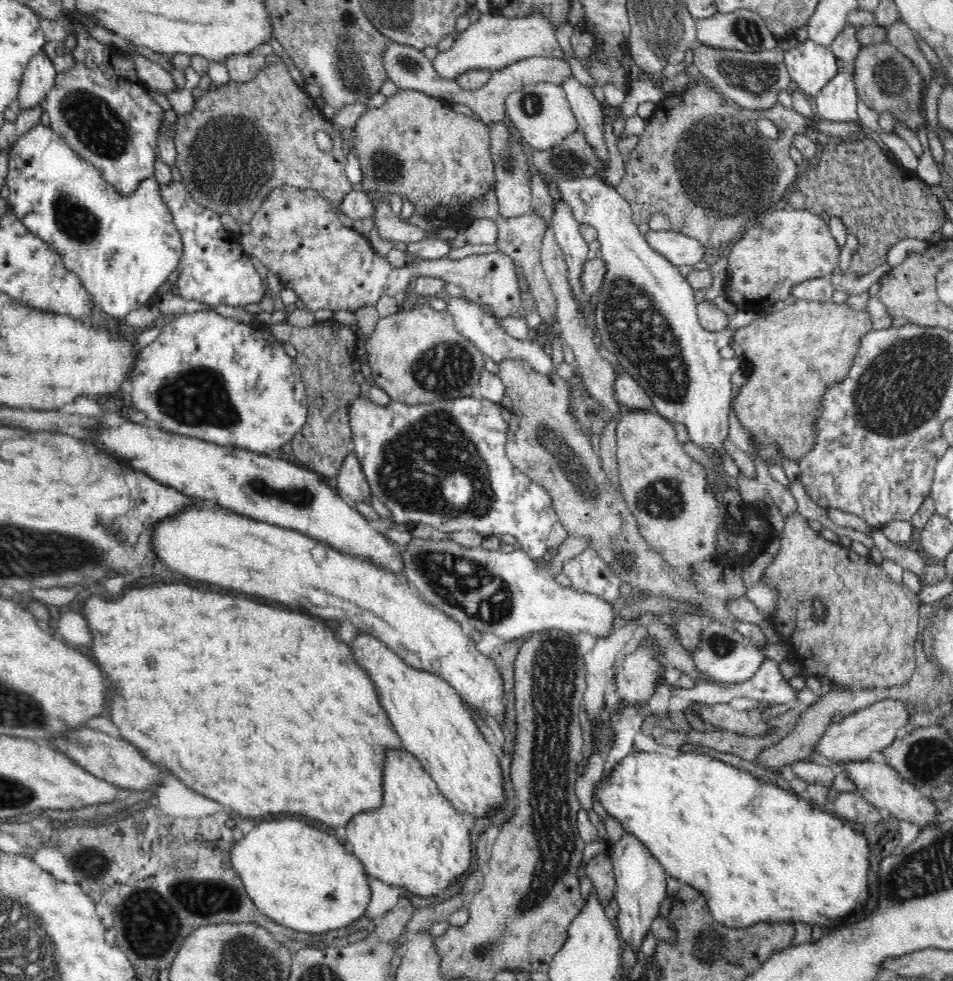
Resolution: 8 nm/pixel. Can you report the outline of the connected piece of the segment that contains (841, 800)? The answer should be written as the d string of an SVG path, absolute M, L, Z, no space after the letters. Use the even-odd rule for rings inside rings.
M858 792L838 793L836 801L833 803L833 809L838 816L844 816L845 819L860 824L875 824L881 822L885 813L874 805L869 804Z

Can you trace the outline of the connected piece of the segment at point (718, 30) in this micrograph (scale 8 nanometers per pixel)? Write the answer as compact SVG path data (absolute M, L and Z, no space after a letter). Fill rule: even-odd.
M740 9L728 14L720 12L710 18L698 19L695 21L697 42L709 48L724 48L738 52L761 53L777 48L777 40L766 26L766 21L748 9Z

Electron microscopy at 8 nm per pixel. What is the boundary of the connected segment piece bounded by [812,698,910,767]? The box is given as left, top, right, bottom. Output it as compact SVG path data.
M884 698L874 702L868 708L862 708L845 715L838 723L831 723L828 730L822 734L820 742L814 746L812 753L819 752L835 767L842 761L863 761L870 759L874 752L884 750L900 733L909 720L908 711L902 701Z

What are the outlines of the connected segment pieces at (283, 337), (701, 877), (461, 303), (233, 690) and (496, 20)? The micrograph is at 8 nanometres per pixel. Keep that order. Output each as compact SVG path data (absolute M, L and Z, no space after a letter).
M330 319L308 328L282 323L270 327L278 340L290 342L296 349L294 359L301 368L303 383L307 389L306 424L291 440L296 462L324 477L334 477L338 474L345 456L354 451L348 404L360 398L360 385L355 382L356 372L352 369L352 363L357 358L358 338L350 327Z
M632 751L625 756L609 775L602 777L595 785L595 795L607 814L615 818L621 827L635 836L654 855L664 867L667 876L676 878L683 884L693 886L706 899L709 911L716 921L726 926L742 928L758 923L779 923L790 921L804 922L822 927L835 924L840 918L862 910L868 902L868 868L870 868L870 847L866 838L856 832L846 821L834 817L821 809L812 808L811 801L805 801L795 793L790 793L778 787L764 783L749 771L740 770L712 756L696 752L679 752L678 756L666 756L658 752Z
M444 295L447 302L447 310L452 313L453 321L458 330L470 341L482 354L490 356L494 362L502 362L506 358L524 358L530 363L530 366L540 374L550 374L555 372L554 361L550 354L547 354L544 350L543 342L536 336L531 336L526 339L514 338L504 331L504 328L500 327L500 324L496 322L496 319L488 315L486 311L480 309L478 303L468 299L452 298Z
M162 584L148 588L126 590L120 598L104 600L90 596L84 602L84 618L92 632L92 654L108 676L110 688L110 720L118 726L120 737L133 744L150 762L165 768L188 788L230 806L242 816L268 814L302 814L324 822L339 831L358 813L370 812L382 806L382 770L384 748L403 748L385 710L376 698L376 689L367 672L353 659L351 645L336 637L332 628L314 616L260 604L242 597L222 596L190 588L184 584Z
M532 11L523 17L504 17L498 13L489 12L477 14L468 28L462 31L446 52L439 52L434 58L433 66L436 73L447 80L455 81L456 78L469 70L500 70L532 56L549 57L570 60L573 77L586 88L596 86L594 79L575 58L566 56L560 47L552 21L542 11Z

